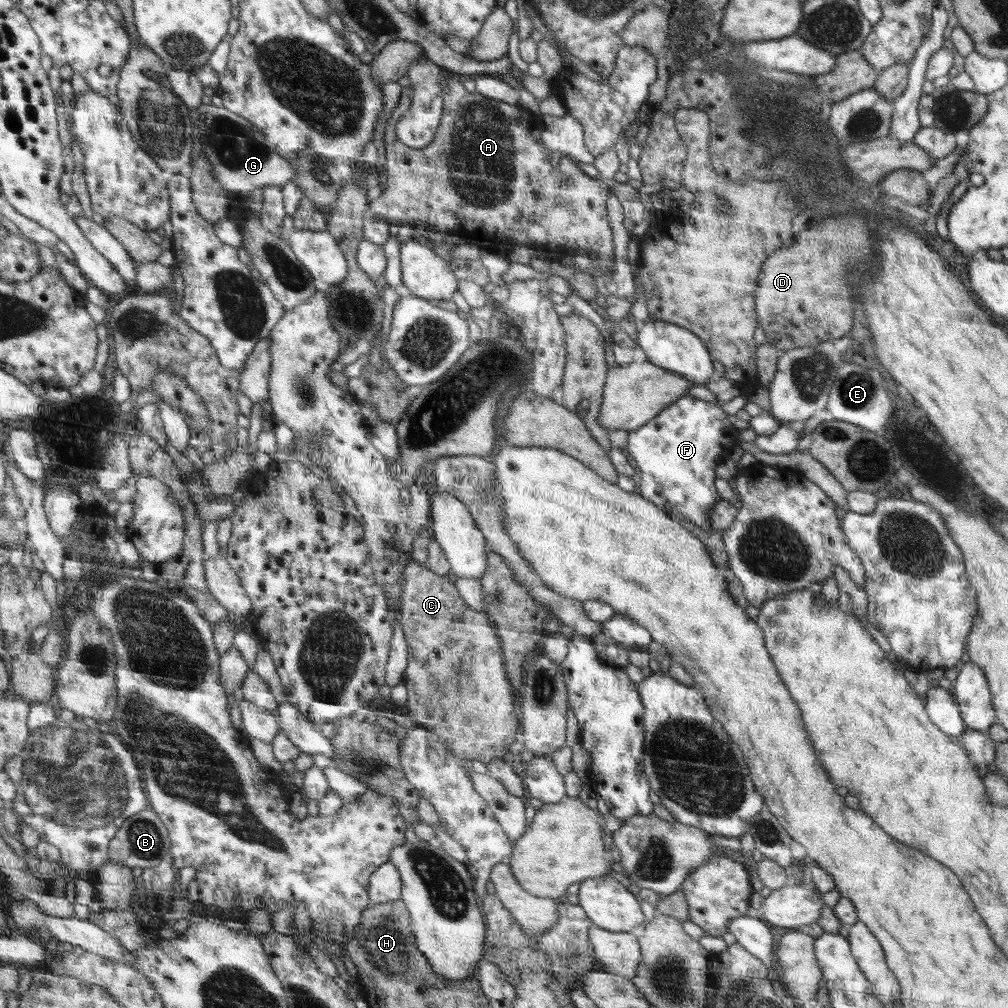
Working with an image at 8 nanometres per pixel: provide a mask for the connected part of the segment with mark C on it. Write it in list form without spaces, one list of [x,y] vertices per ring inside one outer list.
[[[410,561],[404,570],[400,618],[410,648],[410,661],[406,665],[402,682],[408,692],[406,705],[409,716],[441,736],[457,757],[484,763],[503,760],[502,756],[508,752],[518,732],[518,722],[512,716],[512,688],[502,668],[505,665],[502,662],[503,646],[500,646],[496,630],[490,626],[490,620],[482,611],[472,610],[463,598],[458,598],[459,590],[452,586],[446,576],[432,573],[416,561]]]

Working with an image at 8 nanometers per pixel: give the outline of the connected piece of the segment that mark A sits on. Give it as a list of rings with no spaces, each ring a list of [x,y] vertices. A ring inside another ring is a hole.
[[[452,74],[440,79],[440,84],[443,90],[443,119],[439,130],[436,131],[434,142],[428,147],[409,148],[397,137],[395,127],[402,114],[404,115],[402,100],[398,102],[392,117],[387,120],[383,134],[387,180],[383,191],[370,200],[367,220],[384,220],[388,224],[409,226],[416,221],[428,222],[438,230],[446,230],[448,233],[452,230],[472,232],[482,228],[490,236],[510,238],[512,242],[518,244],[533,246],[537,242],[542,242],[549,246],[550,250],[556,246],[564,246],[568,250],[582,250],[582,252],[592,250],[590,257],[597,267],[600,267],[603,273],[614,275],[614,272],[609,272],[608,268],[615,266],[614,236],[612,224],[608,221],[607,208],[609,184],[602,179],[586,176],[574,164],[572,170],[565,168],[566,194],[558,194],[560,180],[552,178],[554,174],[554,168],[550,166],[552,153],[546,151],[544,143],[540,142],[540,132],[542,126],[545,126],[540,116],[530,114],[527,110],[520,110],[518,106],[507,104],[502,100],[483,96],[477,91],[470,94],[464,88],[462,79],[456,82],[456,76]],[[560,202],[574,204],[574,208],[570,208],[570,218],[568,218],[568,208],[566,208],[566,218],[558,218],[564,216],[564,208]]]

